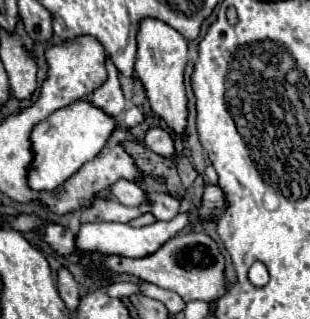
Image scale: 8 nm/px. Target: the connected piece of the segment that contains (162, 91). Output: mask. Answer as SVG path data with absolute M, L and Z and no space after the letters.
M154 18L140 22L136 74L148 92L152 112L158 118L162 118L166 126L182 140L186 140L186 128L188 128L188 98L186 98L186 86L184 86L186 48L188 48L186 40L168 24Z

